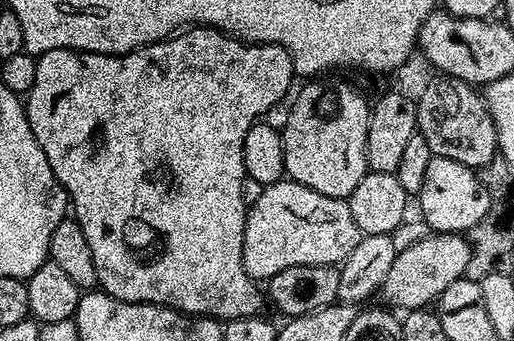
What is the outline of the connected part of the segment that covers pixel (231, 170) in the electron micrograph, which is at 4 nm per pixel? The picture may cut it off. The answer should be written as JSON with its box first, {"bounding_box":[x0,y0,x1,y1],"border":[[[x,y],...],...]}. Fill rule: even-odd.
{"bounding_box":[23,26,293,323],"border":[[[210,26],[186,28],[172,38],[142,46],[129,54],[82,54],[80,50],[52,50],[37,58],[35,84],[31,84],[23,102],[25,116],[39,148],[43,150],[43,156],[47,158],[47,164],[51,166],[51,172],[67,195],[72,221],[83,232],[87,248],[91,248],[91,260],[95,260],[100,289],[124,302],[167,306],[170,310],[202,318],[215,318],[222,323],[240,318],[256,318],[264,311],[261,309],[267,306],[266,295],[262,287],[260,290],[257,287],[260,285],[249,277],[242,262],[243,228],[247,213],[243,192],[243,140],[254,122],[264,119],[265,113],[272,106],[286,101],[290,93],[289,85],[293,81],[293,61],[281,46],[266,42],[241,42]]]}

